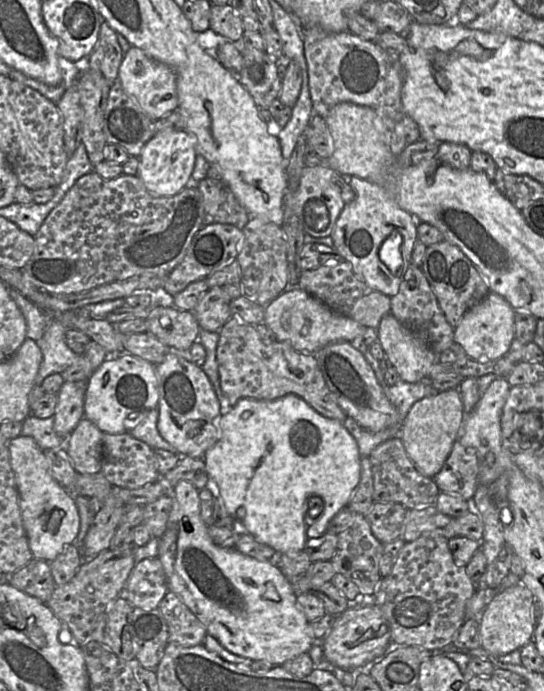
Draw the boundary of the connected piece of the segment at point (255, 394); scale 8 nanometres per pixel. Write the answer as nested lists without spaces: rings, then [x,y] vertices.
[[[232,316],[219,330],[217,364],[220,386],[231,406],[244,398],[275,400],[294,394],[324,417],[343,422],[348,416],[326,384],[314,354],[298,352],[286,341],[263,342],[254,325]]]

